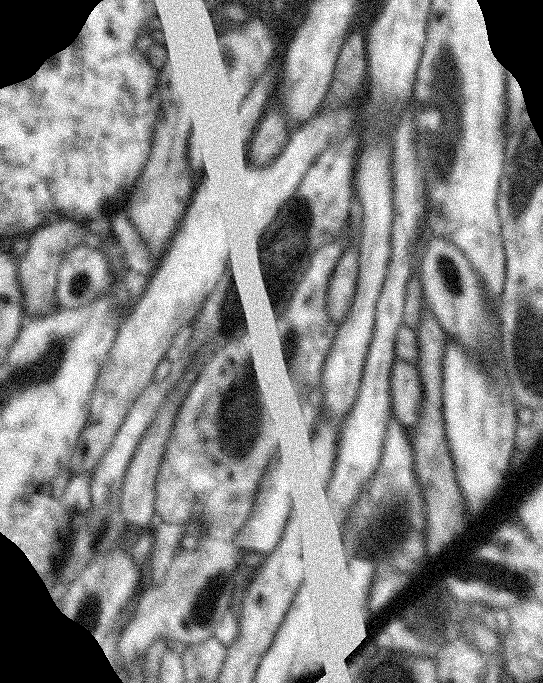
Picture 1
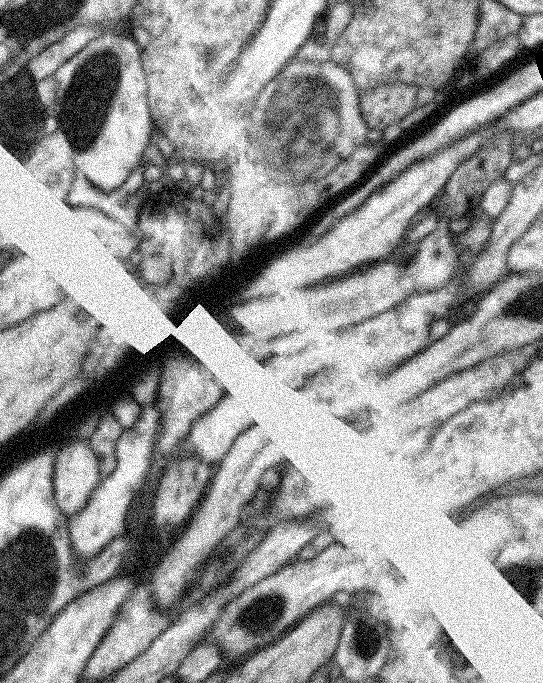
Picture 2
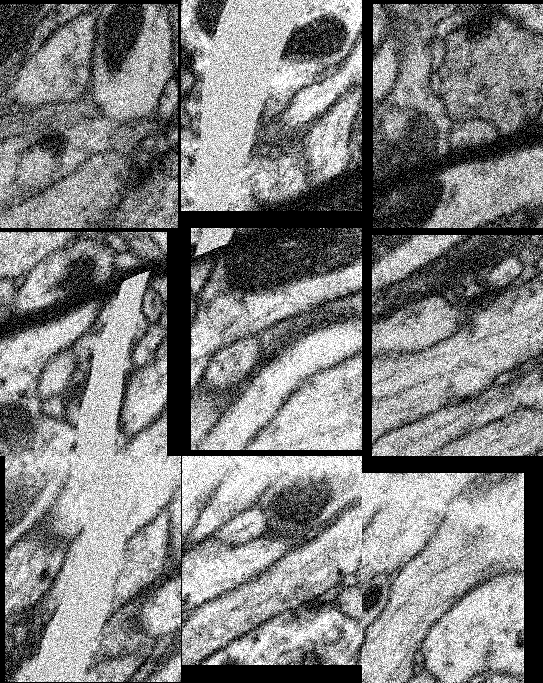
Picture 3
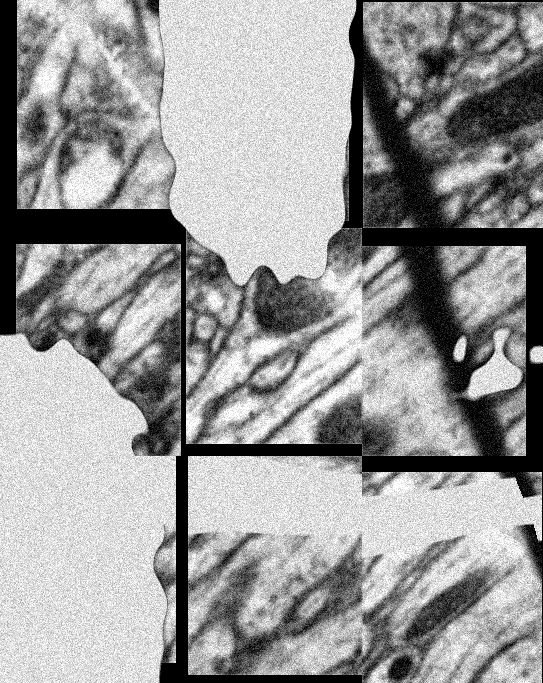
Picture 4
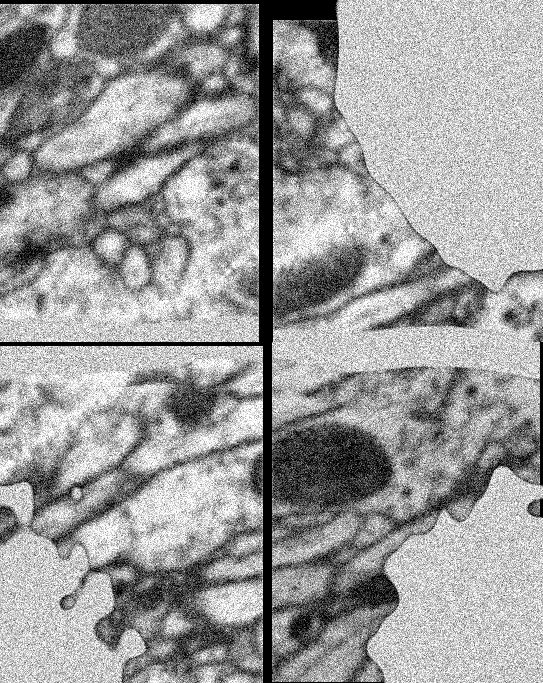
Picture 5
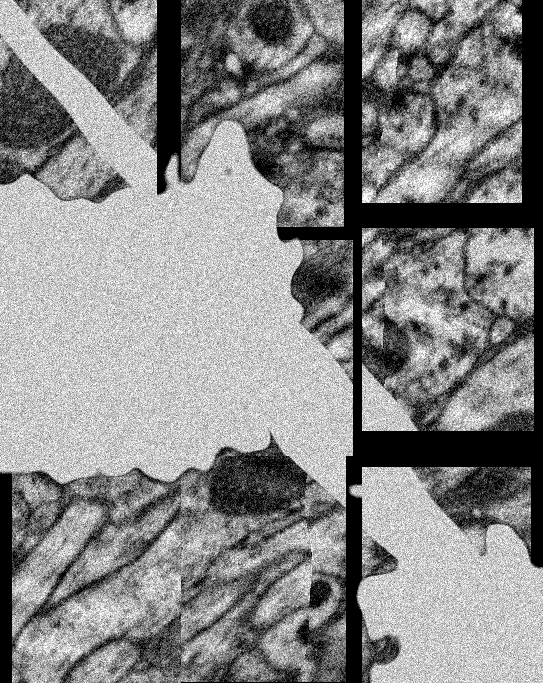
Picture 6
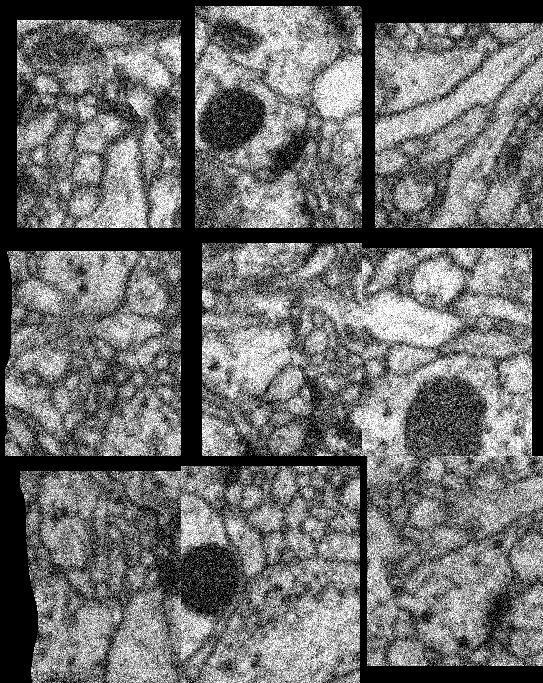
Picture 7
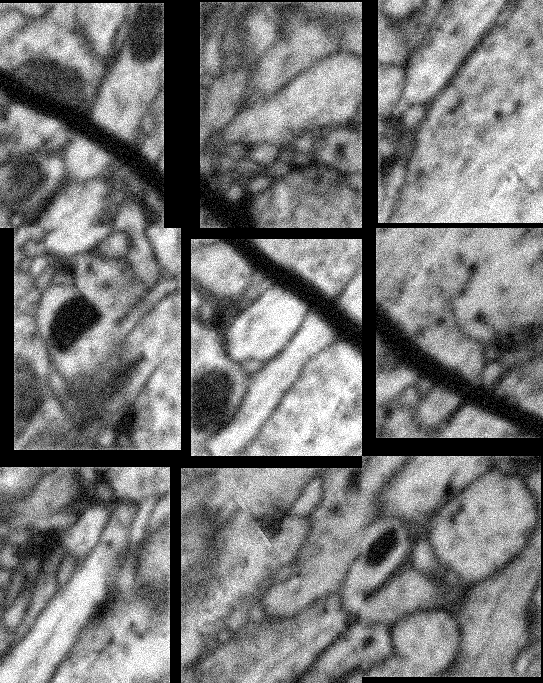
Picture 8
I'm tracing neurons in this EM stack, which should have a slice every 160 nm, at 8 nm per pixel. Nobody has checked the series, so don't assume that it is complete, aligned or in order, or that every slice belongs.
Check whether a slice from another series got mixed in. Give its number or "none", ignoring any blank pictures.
7

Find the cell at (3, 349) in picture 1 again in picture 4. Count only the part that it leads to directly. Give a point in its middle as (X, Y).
(514, 680)

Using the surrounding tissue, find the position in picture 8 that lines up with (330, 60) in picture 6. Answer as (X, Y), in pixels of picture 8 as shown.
(323, 62)

